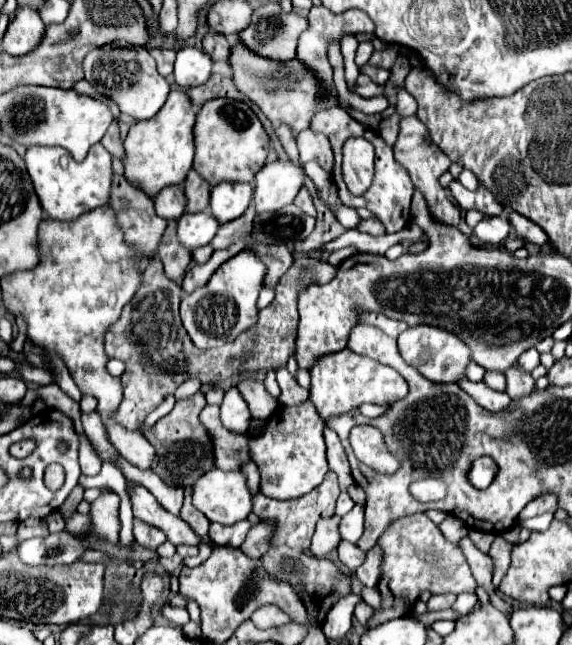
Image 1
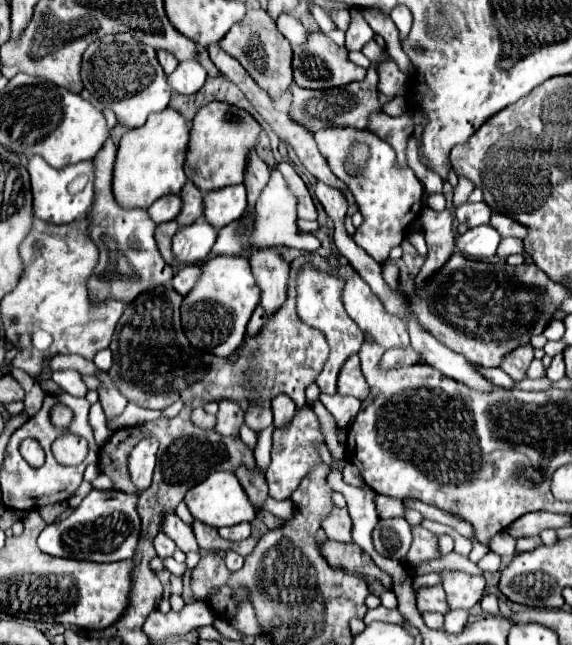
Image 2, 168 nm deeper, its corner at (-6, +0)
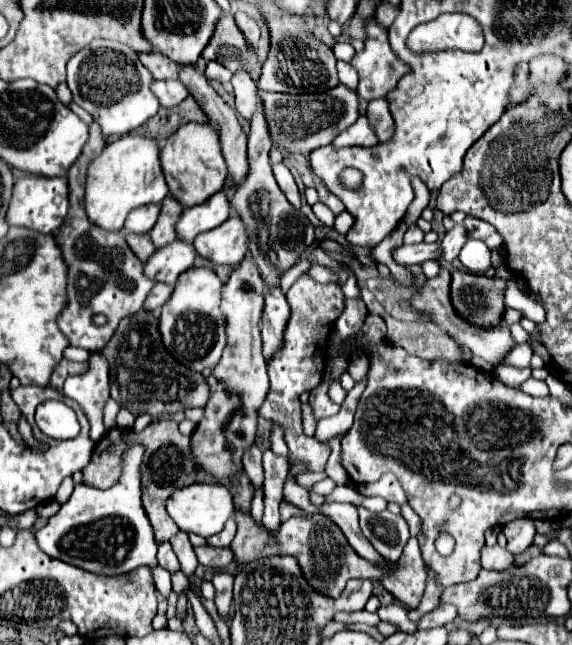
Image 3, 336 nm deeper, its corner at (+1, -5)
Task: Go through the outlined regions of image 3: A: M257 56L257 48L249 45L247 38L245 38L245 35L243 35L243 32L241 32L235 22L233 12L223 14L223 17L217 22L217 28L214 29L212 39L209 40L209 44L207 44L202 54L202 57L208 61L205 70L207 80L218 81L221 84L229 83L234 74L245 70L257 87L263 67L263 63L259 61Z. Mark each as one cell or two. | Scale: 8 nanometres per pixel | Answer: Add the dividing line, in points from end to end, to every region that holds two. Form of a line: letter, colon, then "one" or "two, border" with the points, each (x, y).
A: two, border (208, 62), (216, 60), (233, 74)

